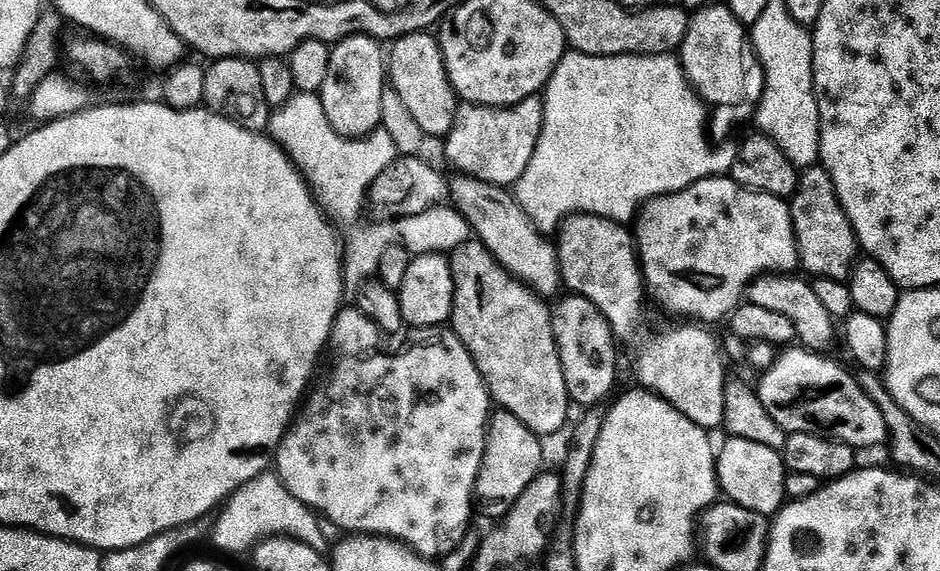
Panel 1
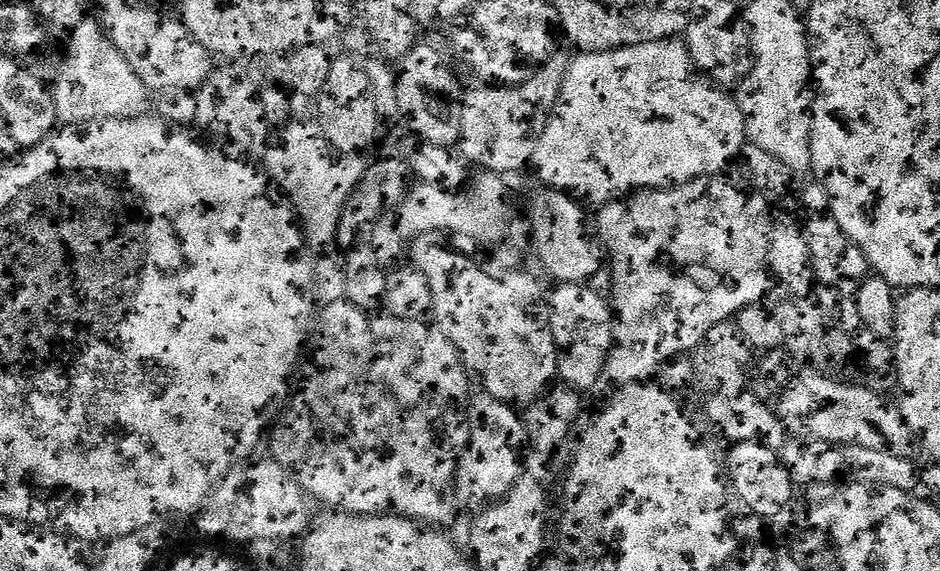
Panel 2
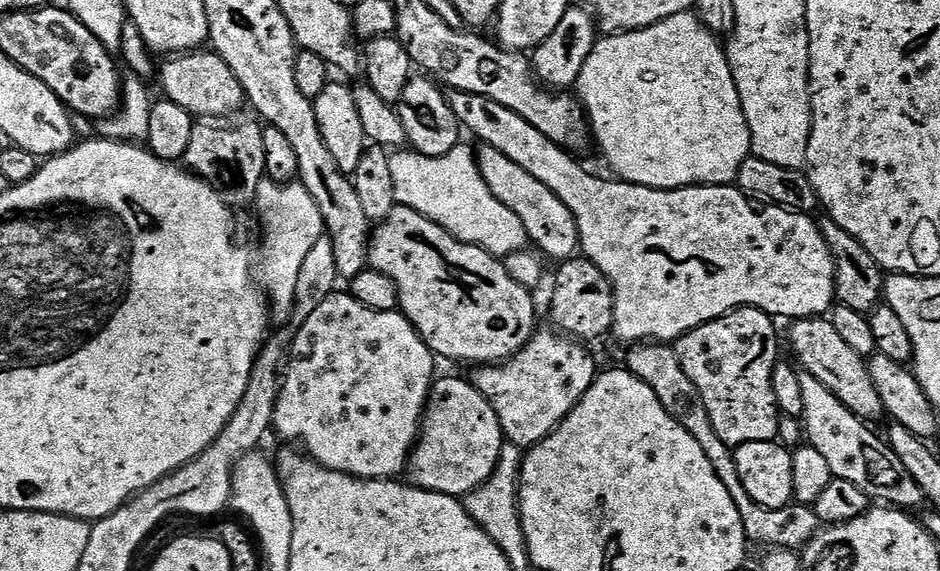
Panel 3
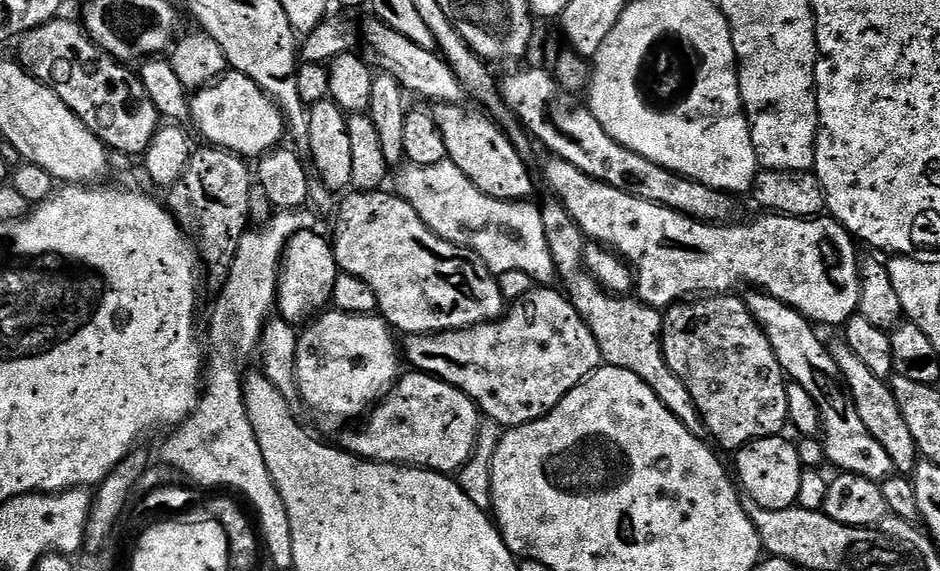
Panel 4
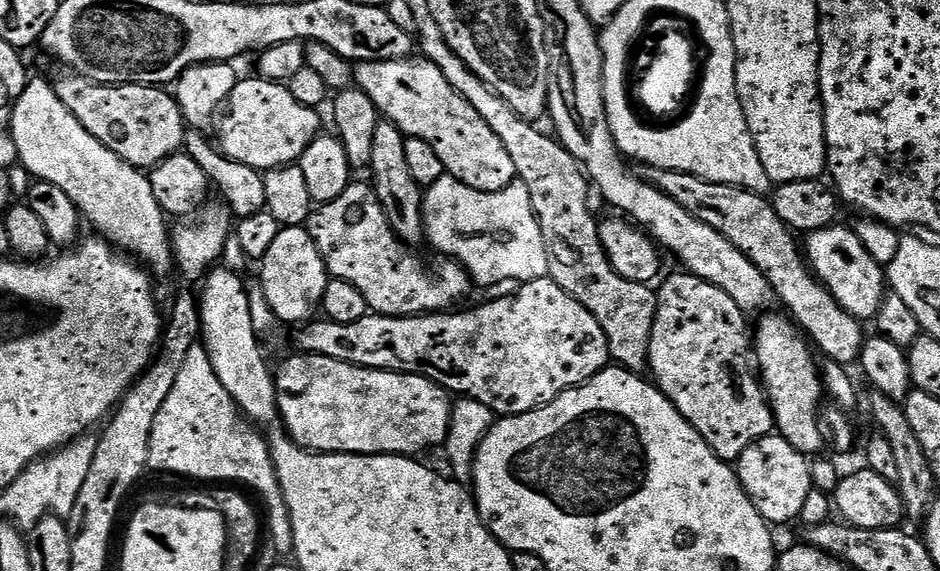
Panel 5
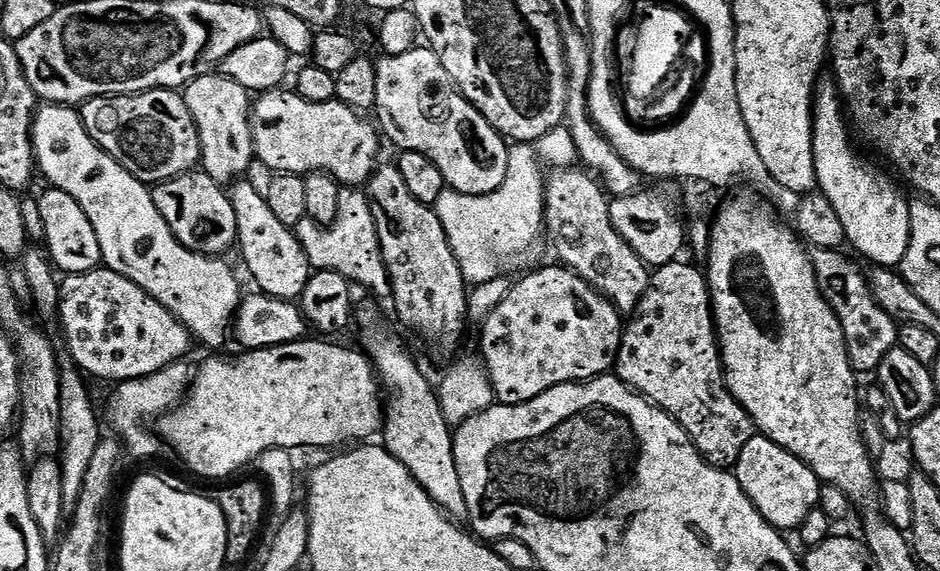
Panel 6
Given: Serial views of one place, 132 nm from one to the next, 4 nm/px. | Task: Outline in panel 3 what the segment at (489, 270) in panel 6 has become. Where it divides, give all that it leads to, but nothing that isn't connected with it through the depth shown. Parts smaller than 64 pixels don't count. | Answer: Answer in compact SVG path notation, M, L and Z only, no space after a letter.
M461 142L454 150L450 150L450 154L440 157L424 156L414 151L407 153L407 207L442 226L442 230L462 243L485 248L491 256L503 258L525 251L529 239L526 226L522 226L522 218L518 218L510 206L502 206L502 202L494 198L490 186L486 186L486 178L482 178L480 173L477 153L471 152L466 144Z

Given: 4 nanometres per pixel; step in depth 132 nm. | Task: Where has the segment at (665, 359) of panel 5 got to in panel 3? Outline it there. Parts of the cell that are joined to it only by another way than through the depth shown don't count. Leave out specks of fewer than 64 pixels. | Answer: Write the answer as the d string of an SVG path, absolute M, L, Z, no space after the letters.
M739 307L734 312L719 316L717 320L706 322L687 332L681 340L675 341L674 349L679 358L682 370L686 372L706 404L706 411L714 433L722 442L736 449L746 442L766 442L776 440L780 434L782 413L774 398L772 375L774 366L781 359L780 340L776 337L777 321L757 308Z

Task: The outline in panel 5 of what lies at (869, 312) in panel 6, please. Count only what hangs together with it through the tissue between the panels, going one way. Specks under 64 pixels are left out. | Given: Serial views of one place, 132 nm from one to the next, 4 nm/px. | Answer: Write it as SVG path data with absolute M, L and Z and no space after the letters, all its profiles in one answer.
M648 166L643 169L642 175L647 184L674 198L682 210L694 214L694 218L706 222L706 226L718 230L718 234L734 242L734 246L738 246L738 250L742 250L742 254L746 254L750 262L762 270L776 291L777 301L788 307L787 315L796 321L821 353L824 351L828 355L831 363L852 366L859 361L866 339L865 325L853 318L833 298L830 290L816 279L816 273L802 251L801 241L800 244L796 241L799 240L797 233L788 228L782 218L778 218L771 199L759 196L757 192L748 192L737 184L715 184L689 172Z

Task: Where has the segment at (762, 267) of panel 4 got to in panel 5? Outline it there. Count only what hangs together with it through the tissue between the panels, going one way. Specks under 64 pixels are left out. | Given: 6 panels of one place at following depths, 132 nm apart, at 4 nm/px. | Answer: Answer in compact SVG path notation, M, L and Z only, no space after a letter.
M833 226L811 233L806 240L806 259L816 279L830 290L833 298L858 321L875 321L886 295L886 272L866 254L866 246L851 227Z

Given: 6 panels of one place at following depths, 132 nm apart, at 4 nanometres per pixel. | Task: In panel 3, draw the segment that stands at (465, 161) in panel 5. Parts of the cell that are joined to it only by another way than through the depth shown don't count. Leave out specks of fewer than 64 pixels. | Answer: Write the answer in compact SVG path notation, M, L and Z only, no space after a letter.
M481 147L478 152L478 163L482 178L486 178L486 186L490 186L494 198L498 198L502 206L510 206L510 210L514 210L514 214L522 218L522 226L526 226L529 241L535 244L536 240L535 247L549 261L550 259L556 260L555 262L570 260L580 252L578 222L574 222L574 214L566 210L566 202L562 202L562 198L558 198L554 190L546 190L546 186L542 186L542 182L534 178L534 174L526 174L522 166L510 162L506 154L493 148Z

